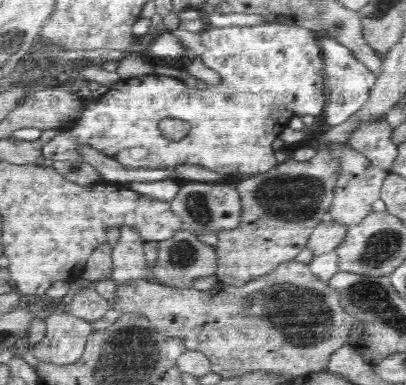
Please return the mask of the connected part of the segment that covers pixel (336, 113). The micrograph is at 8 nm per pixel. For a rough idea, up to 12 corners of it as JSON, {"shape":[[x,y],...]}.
{"shape":[[328,33],[316,37],[331,127],[365,105],[377,75]]}

